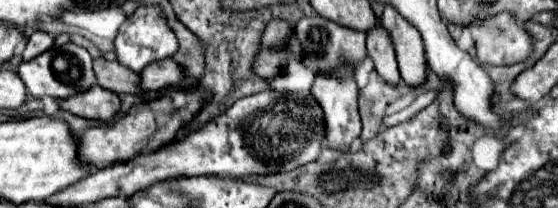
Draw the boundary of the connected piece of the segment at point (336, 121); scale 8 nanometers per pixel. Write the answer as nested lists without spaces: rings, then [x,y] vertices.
[[[316,75],[312,95],[318,101],[318,105],[324,111],[324,125],[326,125],[326,145],[332,151],[338,151],[342,155],[348,153],[348,145],[352,139],[356,139],[362,131],[360,113],[358,113],[358,87],[354,79],[328,79],[328,75]]]

